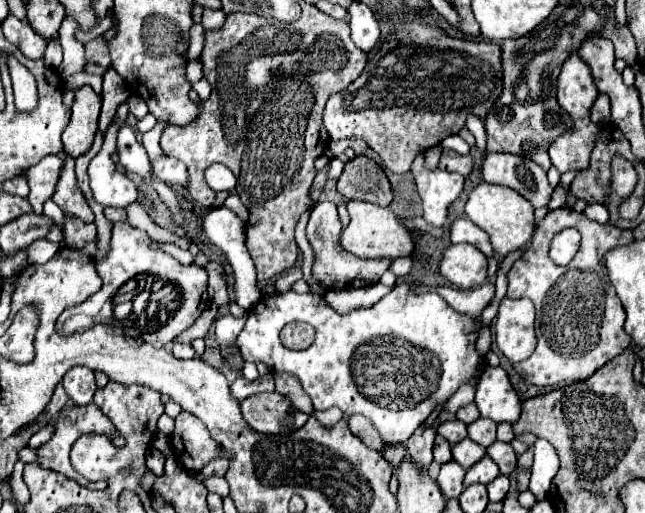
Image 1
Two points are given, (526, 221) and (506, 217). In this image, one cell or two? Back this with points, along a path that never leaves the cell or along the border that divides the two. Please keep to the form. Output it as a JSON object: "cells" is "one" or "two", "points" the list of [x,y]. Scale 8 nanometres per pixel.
{"cells":"one","points":[[516,222]]}

